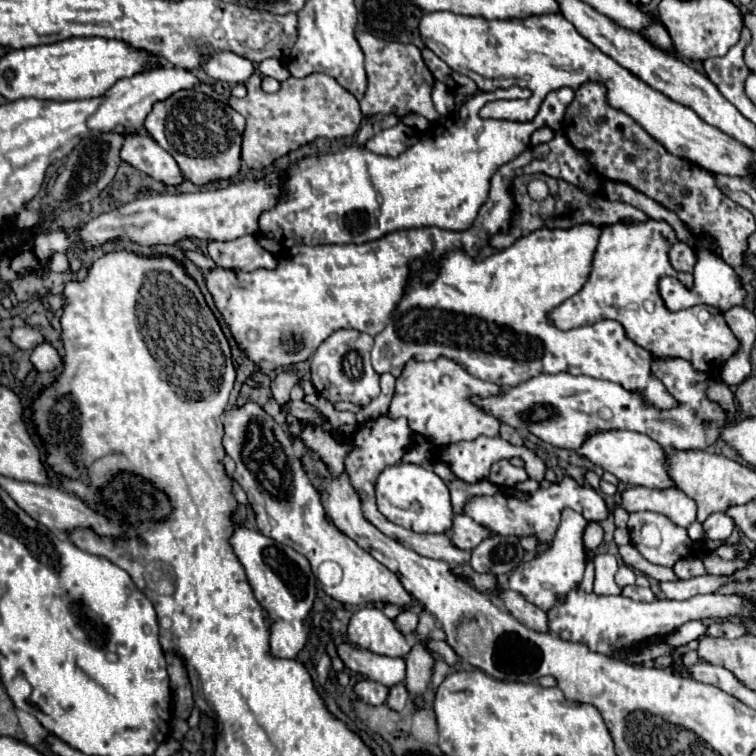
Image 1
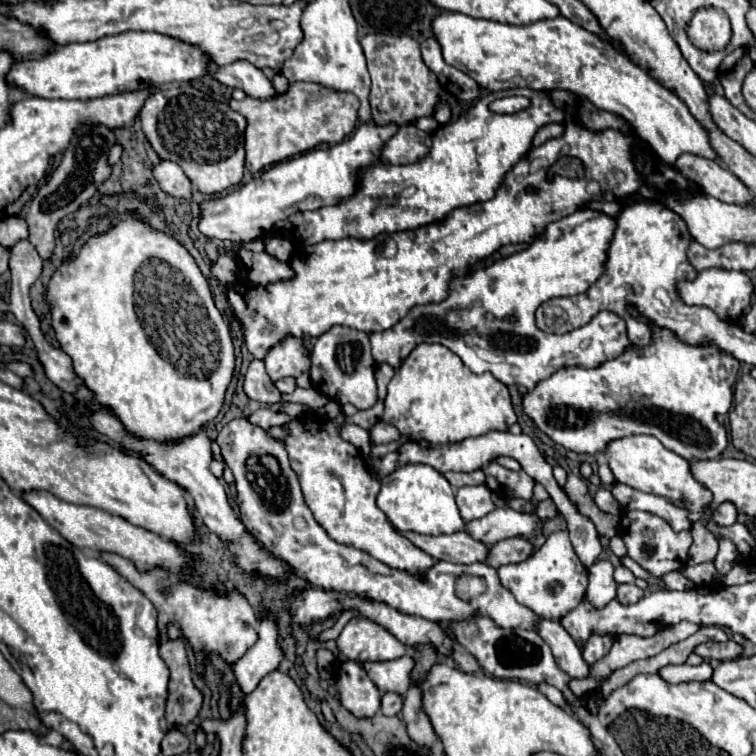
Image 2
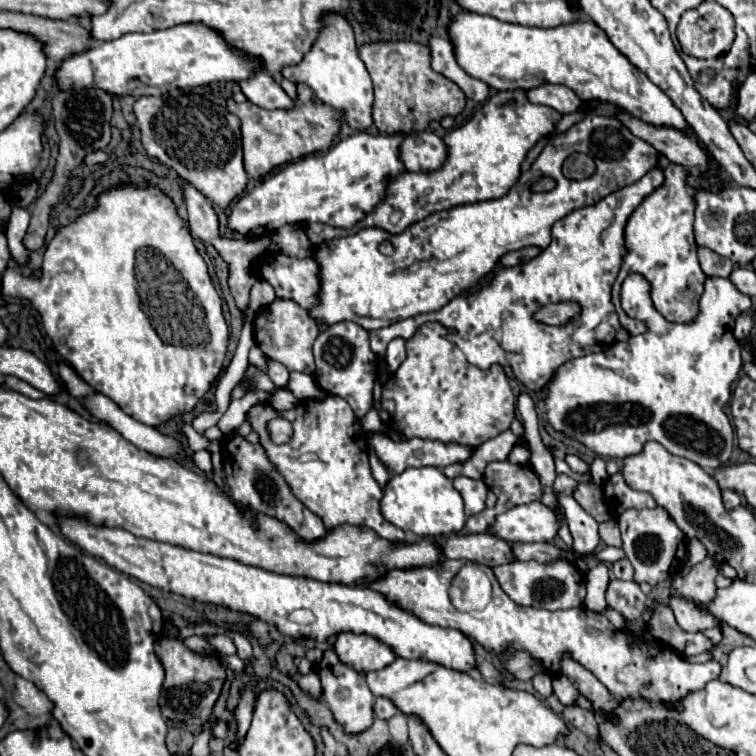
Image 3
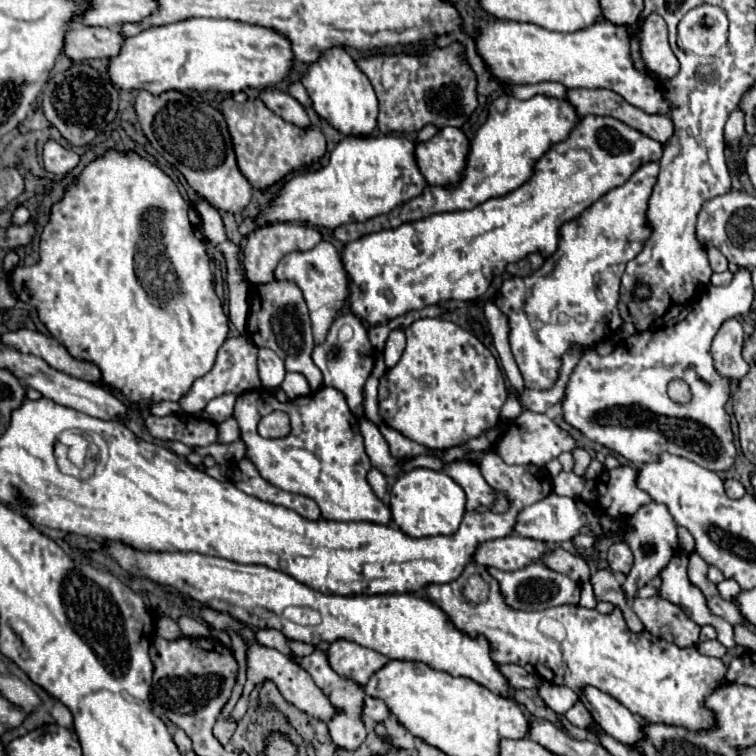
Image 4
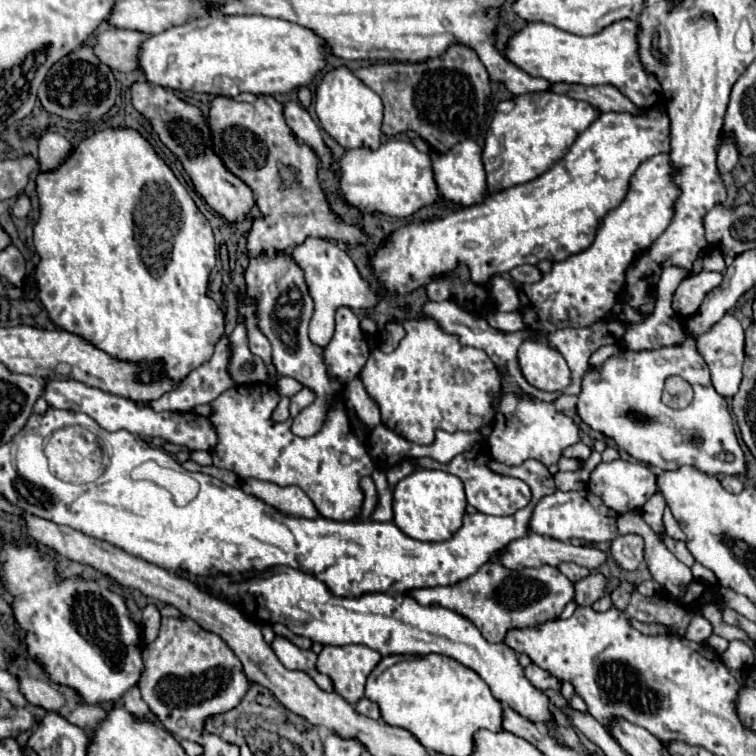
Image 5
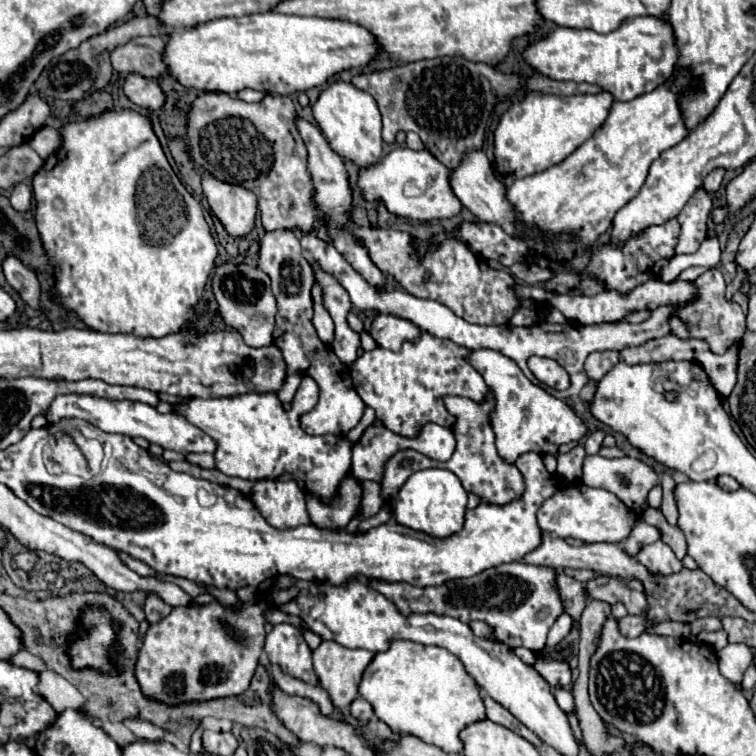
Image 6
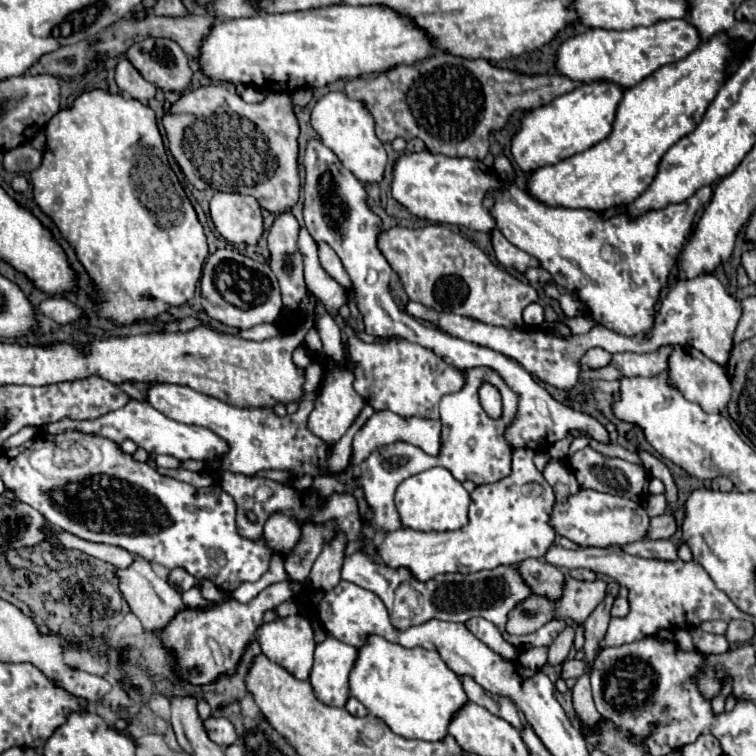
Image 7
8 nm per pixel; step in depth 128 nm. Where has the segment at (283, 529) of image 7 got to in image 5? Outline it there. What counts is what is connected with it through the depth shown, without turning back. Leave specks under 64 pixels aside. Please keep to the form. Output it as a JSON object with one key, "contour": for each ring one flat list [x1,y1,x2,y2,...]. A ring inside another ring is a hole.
{"contour":[[242,480,240,488,262,500,264,504,276,508,280,514,286,516,296,516,296,518,316,518,318,512,312,504,312,500,296,486,278,486,278,484,268,484,262,480]]}

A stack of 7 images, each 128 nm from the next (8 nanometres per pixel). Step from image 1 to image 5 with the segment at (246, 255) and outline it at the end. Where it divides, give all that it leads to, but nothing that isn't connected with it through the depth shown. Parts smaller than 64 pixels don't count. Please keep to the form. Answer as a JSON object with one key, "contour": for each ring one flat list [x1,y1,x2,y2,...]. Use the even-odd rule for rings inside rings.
{"contour":[[308,238,292,250,292,258,300,264,306,276,310,296,314,300,314,316,310,320,310,340,318,346,326,346,334,334,334,314,340,306,350,308,374,308,380,296,372,290,372,284,366,282,350,256,340,250,334,242,324,238]]}

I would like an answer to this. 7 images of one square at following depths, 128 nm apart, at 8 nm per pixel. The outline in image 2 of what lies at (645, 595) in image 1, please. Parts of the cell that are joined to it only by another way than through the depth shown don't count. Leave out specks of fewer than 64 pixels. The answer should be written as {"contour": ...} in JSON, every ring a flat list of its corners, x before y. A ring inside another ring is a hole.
{"contour":[[630,582,630,584,620,584,618,586,618,590,616,590,616,600,620,602,620,604,636,604,640,598,644,596,644,592,634,584,634,582]]}

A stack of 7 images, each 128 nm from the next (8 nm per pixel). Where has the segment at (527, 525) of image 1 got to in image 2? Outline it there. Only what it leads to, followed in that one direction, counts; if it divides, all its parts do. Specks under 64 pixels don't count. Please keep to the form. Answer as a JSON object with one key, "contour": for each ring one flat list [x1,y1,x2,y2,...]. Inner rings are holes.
{"contour":[[486,484,458,488,456,504,458,504,460,514,466,522,468,520,478,520,478,518,486,516,488,512,492,512,496,508,490,500,490,490,486,488],[552,500,540,502,540,504,536,506,536,512,538,512,538,516,540,516,542,520,552,520,552,518,558,514,558,510,556,510,556,504,554,504]]}

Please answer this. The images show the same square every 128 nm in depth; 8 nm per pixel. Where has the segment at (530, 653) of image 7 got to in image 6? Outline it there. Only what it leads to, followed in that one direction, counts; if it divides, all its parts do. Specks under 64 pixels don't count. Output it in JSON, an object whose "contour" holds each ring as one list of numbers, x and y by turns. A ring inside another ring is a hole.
{"contour":[[562,614,556,622,554,622,554,626,550,628,550,632,548,632,548,642,546,642,546,648,548,650,552,650,560,640,564,640,566,636,568,636,568,632,572,630,572,620,570,620,570,616,568,614]]}

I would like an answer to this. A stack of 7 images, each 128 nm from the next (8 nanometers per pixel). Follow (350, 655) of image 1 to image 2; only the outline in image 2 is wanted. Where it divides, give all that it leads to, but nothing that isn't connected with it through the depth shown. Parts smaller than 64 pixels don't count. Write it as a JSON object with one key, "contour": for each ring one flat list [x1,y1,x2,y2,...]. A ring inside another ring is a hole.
{"contour":[[406,654,390,662,366,662,362,666,380,692,396,692,404,696,408,688,414,684,410,678,414,664,416,660,410,654]]}

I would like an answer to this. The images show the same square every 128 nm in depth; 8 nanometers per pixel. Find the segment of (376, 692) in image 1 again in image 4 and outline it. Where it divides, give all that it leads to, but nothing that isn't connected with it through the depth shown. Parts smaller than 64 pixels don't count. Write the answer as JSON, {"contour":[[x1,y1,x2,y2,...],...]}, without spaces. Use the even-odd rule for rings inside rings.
{"contour":[[314,650,310,656,296,656,294,658,296,664,300,664,304,670,308,670,308,674,312,676,312,680,316,682,316,686,330,698,330,702,338,708,338,714,328,722,328,732,330,732,330,738,332,742,342,748,342,750,356,750,360,748,360,744,366,740,366,726,364,726,364,720,362,720,362,704,364,704,364,688,358,686,356,682,348,680,348,678,342,678,338,676,330,664,328,664,328,658,326,658,326,652,322,650]]}

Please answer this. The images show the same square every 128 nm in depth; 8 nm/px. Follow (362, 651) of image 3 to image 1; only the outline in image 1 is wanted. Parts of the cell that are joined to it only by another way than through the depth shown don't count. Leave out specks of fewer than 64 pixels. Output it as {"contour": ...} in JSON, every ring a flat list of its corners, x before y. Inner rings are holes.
{"contour":[[366,606,350,618,346,636,350,644,380,656,404,658,410,652,410,644,398,632,394,622,374,606]]}

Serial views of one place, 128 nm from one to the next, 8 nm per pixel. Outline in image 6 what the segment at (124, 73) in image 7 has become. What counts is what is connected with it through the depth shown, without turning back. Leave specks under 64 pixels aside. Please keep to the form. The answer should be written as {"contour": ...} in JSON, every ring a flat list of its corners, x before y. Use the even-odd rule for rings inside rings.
{"contour":[[128,74,126,80,124,80,124,86,122,86,124,94,138,106,142,108,150,108,150,110,156,110,156,108,162,108,166,96,164,92,160,90,158,82,154,80,148,80,140,74]]}

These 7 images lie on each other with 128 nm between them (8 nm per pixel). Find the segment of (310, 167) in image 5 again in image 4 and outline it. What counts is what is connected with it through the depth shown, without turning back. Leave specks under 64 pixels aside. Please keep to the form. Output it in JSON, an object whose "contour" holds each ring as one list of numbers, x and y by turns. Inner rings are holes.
{"contour":[[232,98,222,100,222,114,226,118,236,162,240,172,246,176,246,180,258,188,266,190,278,180,282,180,286,174,302,168,312,166,320,160,320,156,326,152,326,140,320,132,320,128,300,128,290,122,284,122,278,114,274,114,270,108,264,106,260,98,246,100,244,104,234,102],[294,226,294,228,256,228,248,234,244,244,244,270,252,284,264,284,268,280,274,280,274,270,280,262,280,258,288,252,302,252,308,248,314,248,322,240,322,234,318,228,308,226]]}

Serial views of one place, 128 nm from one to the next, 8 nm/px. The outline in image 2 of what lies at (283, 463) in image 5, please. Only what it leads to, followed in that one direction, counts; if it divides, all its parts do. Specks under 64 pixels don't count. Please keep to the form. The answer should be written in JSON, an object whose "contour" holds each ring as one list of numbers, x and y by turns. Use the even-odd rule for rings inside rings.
{"contour":[[340,406,338,416,334,418,320,418,318,412,304,412,300,418,294,418,282,426,286,436,280,442,288,452,290,468,300,480,306,506,332,540,364,550,390,568,420,576,434,564,434,560,424,550,416,548,406,536,402,536,376,506,380,482,374,474,370,474,368,466,364,466,364,454,340,436,340,428,344,424,346,414]]}

